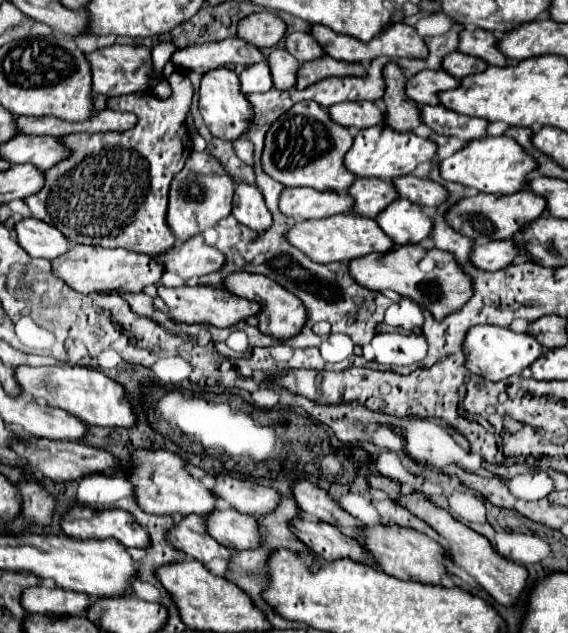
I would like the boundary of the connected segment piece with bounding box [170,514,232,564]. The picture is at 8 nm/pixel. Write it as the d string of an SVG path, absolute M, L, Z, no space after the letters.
M198 514L184 516L182 522L170 530L170 542L182 552L186 552L190 558L200 560L204 564L208 564L214 558L222 558L226 562L232 558L232 550L218 544L208 534L206 520Z

